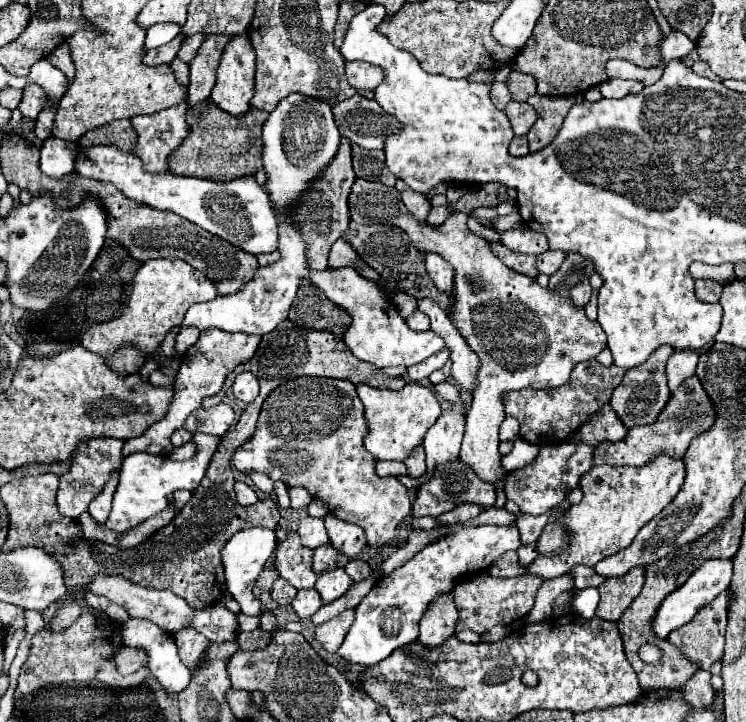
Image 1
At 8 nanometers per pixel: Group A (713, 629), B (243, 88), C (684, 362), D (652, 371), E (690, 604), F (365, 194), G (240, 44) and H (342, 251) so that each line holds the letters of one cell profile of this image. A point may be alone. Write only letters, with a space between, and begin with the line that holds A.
A
B G
C
D
E
F
H

